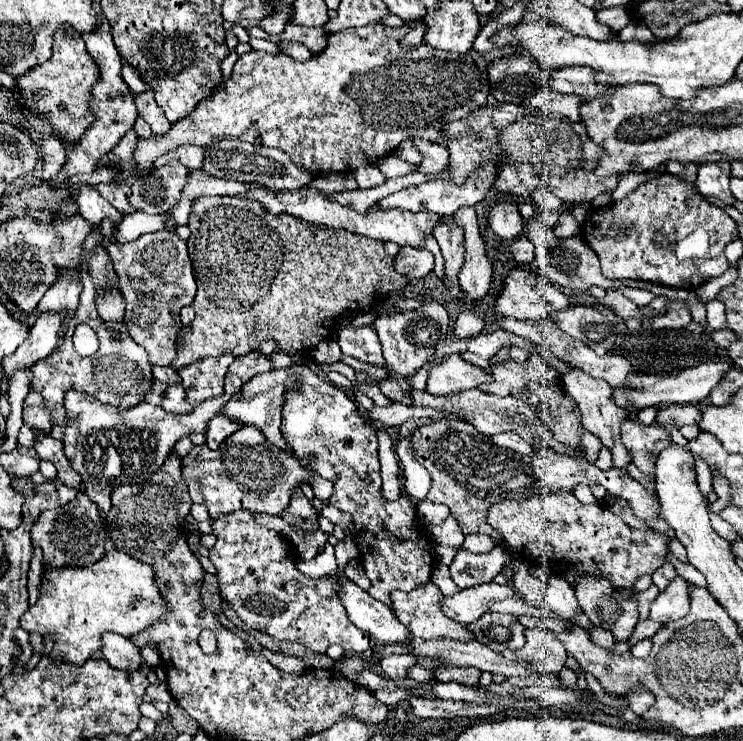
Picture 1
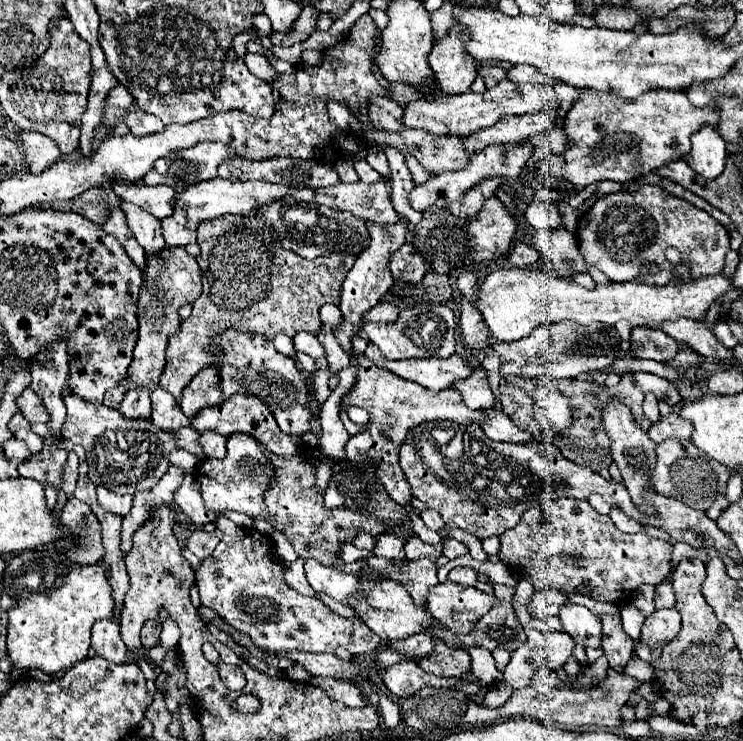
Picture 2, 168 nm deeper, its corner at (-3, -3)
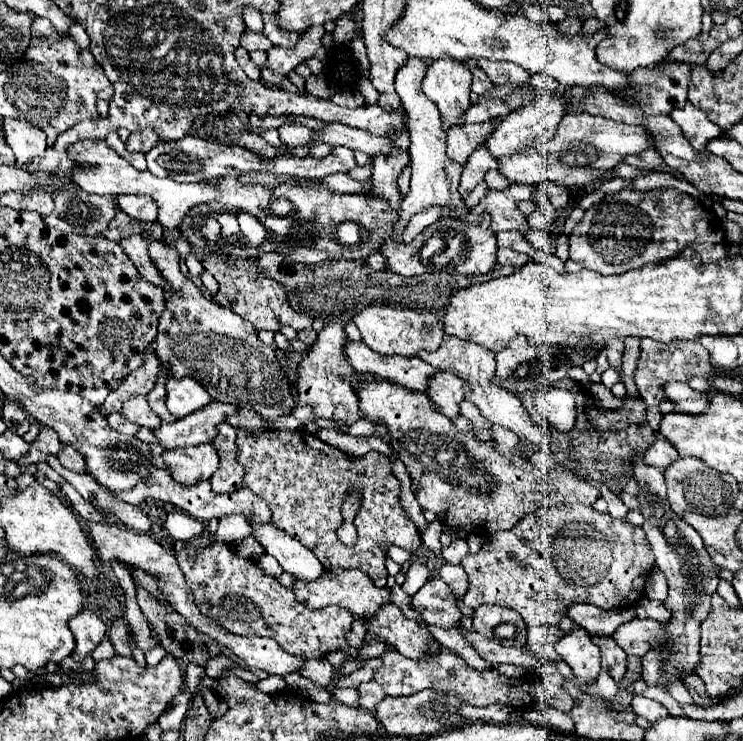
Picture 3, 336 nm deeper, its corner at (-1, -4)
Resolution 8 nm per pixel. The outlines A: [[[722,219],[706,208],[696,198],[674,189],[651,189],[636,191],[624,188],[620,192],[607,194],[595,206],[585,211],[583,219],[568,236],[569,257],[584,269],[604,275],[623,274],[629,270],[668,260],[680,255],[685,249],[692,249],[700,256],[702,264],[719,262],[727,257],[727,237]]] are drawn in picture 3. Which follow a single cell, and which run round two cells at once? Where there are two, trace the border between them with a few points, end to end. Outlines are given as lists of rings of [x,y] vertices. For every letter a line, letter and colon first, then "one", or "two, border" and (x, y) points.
A: one

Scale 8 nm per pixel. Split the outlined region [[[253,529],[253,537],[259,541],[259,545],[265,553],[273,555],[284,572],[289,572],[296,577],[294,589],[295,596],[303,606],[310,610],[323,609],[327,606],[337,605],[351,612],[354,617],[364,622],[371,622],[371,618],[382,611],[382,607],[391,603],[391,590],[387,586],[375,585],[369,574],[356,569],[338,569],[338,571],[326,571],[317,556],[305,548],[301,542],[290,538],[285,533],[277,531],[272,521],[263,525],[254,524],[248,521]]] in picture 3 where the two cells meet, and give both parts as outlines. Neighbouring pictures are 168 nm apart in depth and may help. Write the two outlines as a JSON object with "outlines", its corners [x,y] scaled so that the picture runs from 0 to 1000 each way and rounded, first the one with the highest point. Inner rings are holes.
{"outlines":[[[[334,703],[341,714],[341,725],[349,730],[349,735],[357,746],[367,749],[382,772],[389,772],[406,783],[406,787],[421,787],[440,775],[439,768],[421,745],[410,740],[405,731],[390,726],[384,719],[373,717],[366,703],[354,709]]],[[[479,768],[441,771],[433,781],[423,783],[421,787],[406,787],[406,783],[400,783],[393,798],[397,800],[400,810],[417,823],[454,816],[470,823],[476,833],[490,839],[499,839],[499,834],[505,834],[507,826],[514,825],[514,819],[528,815],[528,798],[524,792],[506,791],[497,775],[491,776],[491,772]]]]}

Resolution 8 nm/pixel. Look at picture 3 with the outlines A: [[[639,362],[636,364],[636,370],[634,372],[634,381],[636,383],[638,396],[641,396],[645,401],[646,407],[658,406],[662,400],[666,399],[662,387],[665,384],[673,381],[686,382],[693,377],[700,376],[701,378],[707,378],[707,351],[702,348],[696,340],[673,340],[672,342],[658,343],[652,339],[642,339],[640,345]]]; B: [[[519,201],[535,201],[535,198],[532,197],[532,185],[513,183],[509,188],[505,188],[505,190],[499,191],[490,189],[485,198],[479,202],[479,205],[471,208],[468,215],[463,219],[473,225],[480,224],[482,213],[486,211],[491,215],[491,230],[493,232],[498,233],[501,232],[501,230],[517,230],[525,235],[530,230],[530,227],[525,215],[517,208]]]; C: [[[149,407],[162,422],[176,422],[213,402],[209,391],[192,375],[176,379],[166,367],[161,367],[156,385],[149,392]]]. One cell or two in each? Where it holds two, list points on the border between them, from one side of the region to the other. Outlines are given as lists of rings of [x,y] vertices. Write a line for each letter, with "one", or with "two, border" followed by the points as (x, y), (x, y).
A: one
B: one
C: two, border (171, 376), (165, 383), (165, 404), (167, 410), (177, 418)

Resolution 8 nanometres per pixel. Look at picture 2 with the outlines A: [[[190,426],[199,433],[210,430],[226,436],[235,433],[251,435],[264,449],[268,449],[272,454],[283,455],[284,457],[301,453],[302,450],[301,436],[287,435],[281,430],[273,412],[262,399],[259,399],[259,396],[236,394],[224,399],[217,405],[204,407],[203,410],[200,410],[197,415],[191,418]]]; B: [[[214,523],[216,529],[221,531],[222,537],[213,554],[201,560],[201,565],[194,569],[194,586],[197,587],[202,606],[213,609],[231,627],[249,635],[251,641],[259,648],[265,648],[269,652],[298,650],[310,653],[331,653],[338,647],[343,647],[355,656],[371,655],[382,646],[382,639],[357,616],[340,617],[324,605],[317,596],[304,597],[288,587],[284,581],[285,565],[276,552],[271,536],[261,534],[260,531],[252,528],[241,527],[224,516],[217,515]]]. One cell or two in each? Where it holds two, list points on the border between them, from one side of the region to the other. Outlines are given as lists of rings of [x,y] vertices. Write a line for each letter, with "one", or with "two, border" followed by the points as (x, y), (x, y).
A: one
B: one

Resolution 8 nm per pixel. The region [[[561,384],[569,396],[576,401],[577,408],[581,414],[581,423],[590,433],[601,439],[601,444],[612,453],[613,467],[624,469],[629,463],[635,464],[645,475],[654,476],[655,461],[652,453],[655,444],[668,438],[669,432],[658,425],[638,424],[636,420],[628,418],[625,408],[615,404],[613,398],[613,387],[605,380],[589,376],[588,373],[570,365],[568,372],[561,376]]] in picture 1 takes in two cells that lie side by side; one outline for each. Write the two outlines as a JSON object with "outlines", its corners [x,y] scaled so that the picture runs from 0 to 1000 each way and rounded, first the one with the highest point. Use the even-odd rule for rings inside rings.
{"outlines":[[[[767,493],[764,502],[759,502],[755,507],[755,518],[764,529],[766,534],[775,541],[777,551],[779,551],[782,559],[782,571],[785,578],[789,578],[794,584],[809,592],[809,599],[817,603],[824,611],[825,630],[840,633],[847,625],[849,625],[849,615],[845,606],[837,601],[836,596],[836,572],[845,561],[844,553],[833,547],[828,545],[825,537],[825,522],[814,513],[799,510],[793,507],[791,503],[775,497],[775,494]]],[[[843,563],[836,572],[836,596],[845,606],[849,623],[868,641],[880,642],[882,622],[878,611],[882,599],[899,591],[900,583],[886,574],[859,572],[856,567]]]]}

